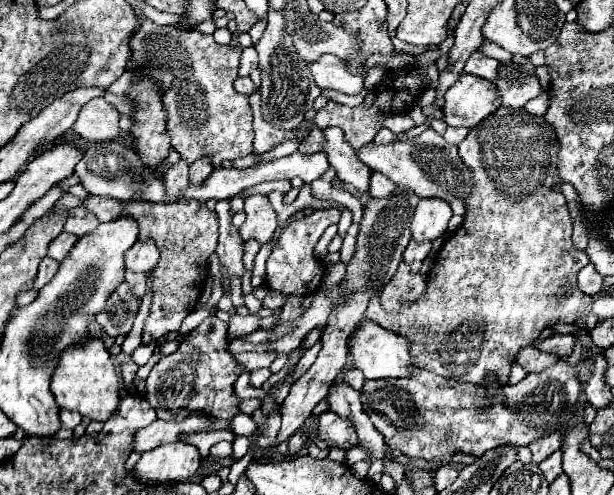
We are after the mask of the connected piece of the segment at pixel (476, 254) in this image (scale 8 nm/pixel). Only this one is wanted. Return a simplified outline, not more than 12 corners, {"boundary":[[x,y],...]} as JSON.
{"boundary":[[499,108],[459,144],[465,222],[425,294],[365,316],[415,366],[507,384],[583,320],[545,118]]}

